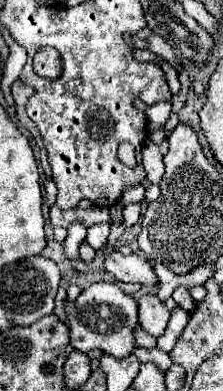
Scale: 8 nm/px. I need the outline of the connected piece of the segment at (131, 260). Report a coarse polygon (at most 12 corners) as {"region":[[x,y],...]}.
{"region":[[113,252],[105,268],[117,282],[153,288],[151,262],[139,254]]}

